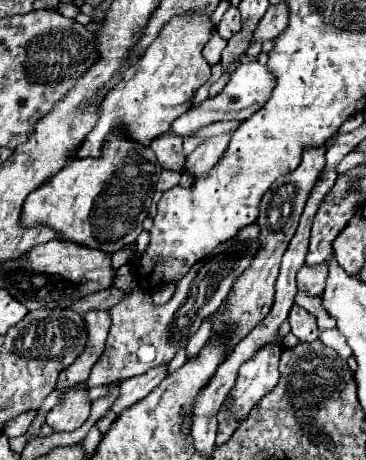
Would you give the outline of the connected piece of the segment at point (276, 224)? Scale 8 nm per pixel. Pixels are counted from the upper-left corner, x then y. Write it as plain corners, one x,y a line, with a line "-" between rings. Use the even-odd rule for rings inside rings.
325,144
319,148
305,148
301,164
293,172
275,180
259,202
257,224
261,230
259,230
257,256
253,258
253,264
249,264
249,268
233,282
233,288
219,310
213,316
209,316
213,336
217,336
225,345
225,357
229,356
234,347
269,314
269,310
273,306
275,282
277,282
277,274
279,274
279,266
281,266
281,256
285,254
285,250
297,230
299,216
309,198
313,182
317,180
319,172
325,166
325,152
327,152

